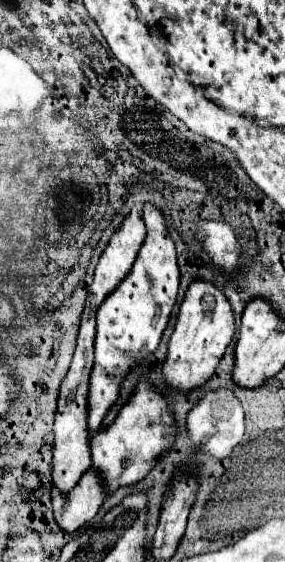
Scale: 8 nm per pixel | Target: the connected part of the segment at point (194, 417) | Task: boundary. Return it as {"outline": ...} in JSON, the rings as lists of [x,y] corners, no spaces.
{"outline":[[[216,390],[204,396],[188,414],[186,420],[190,444],[200,444],[200,454],[224,460],[244,438],[244,412],[238,398],[230,390]]]}

